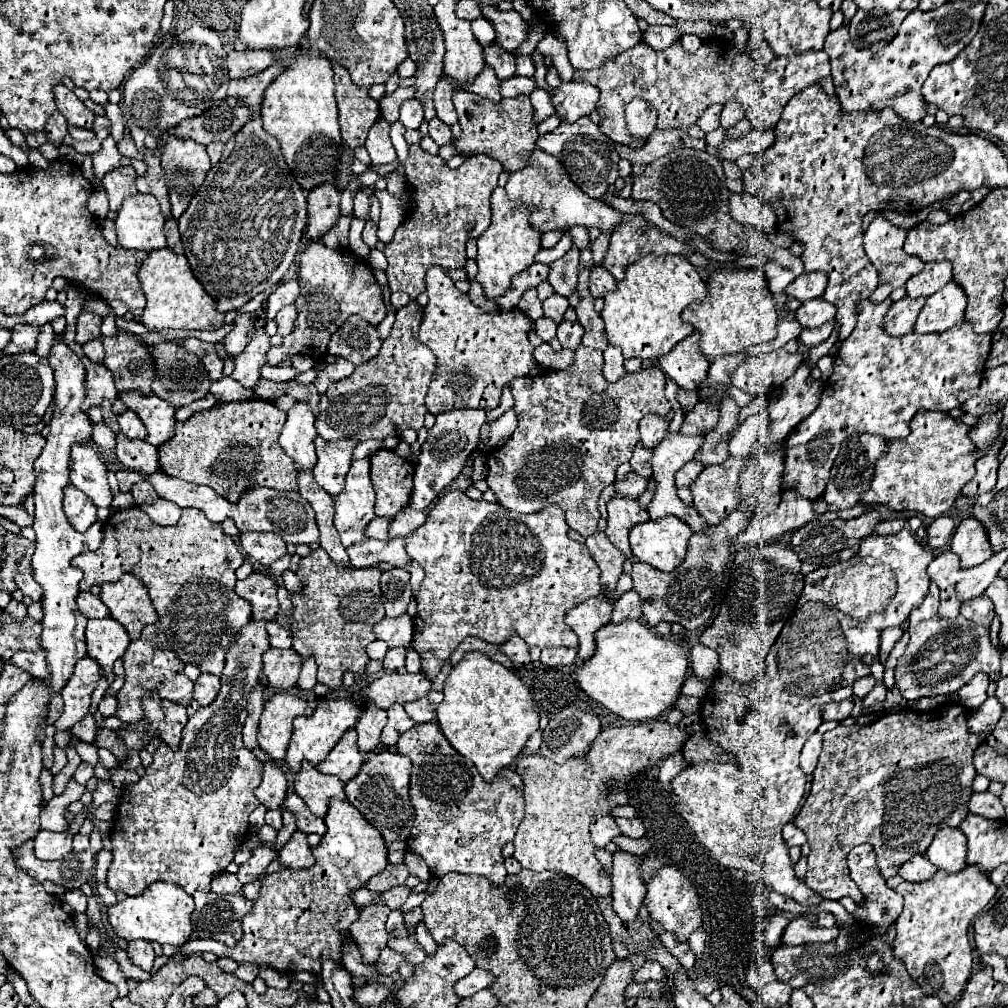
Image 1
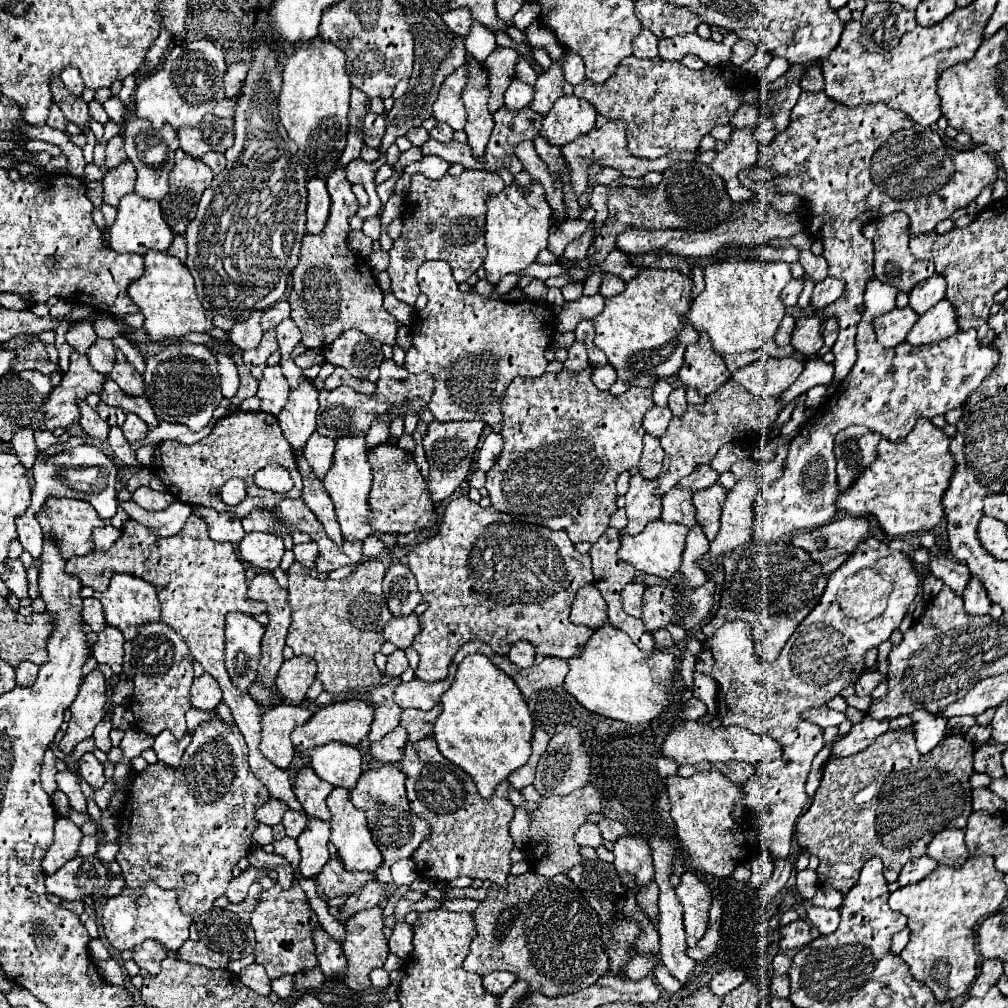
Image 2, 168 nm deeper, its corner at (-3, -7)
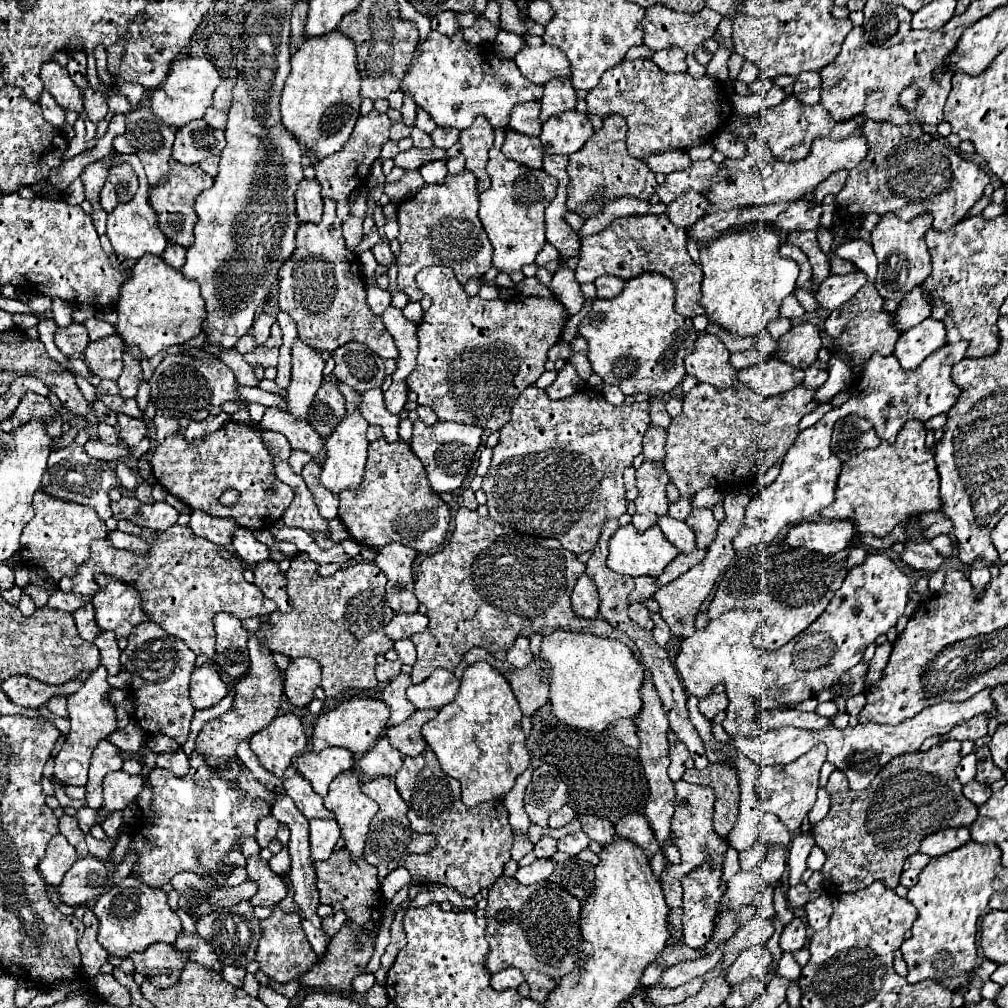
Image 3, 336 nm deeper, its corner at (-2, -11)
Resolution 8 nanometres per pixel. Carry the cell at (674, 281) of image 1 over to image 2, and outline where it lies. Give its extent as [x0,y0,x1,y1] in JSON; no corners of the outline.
[592,268,698,380]

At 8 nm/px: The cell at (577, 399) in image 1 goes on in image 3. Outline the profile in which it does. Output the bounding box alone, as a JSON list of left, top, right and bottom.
[483,386,649,554]

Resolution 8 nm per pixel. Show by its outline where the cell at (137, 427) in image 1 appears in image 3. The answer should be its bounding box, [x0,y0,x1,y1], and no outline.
[117,414,147,446]

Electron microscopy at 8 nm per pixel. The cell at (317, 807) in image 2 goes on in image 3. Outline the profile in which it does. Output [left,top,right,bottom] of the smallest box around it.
[283,774,333,820]

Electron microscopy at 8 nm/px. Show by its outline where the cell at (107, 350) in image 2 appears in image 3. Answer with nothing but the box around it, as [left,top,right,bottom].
[83,334,125,380]

